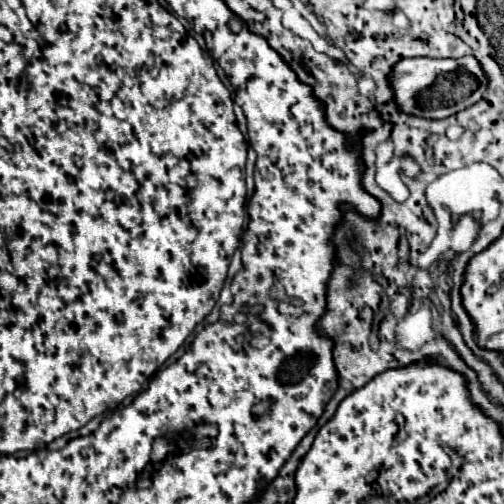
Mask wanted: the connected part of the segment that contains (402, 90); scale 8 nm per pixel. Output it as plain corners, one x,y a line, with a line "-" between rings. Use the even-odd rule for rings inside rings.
474,56
462,58
404,58
394,66
390,84
396,94
398,106
406,114
416,114
422,118
448,118
478,100
484,98
488,90
488,76
482,64

